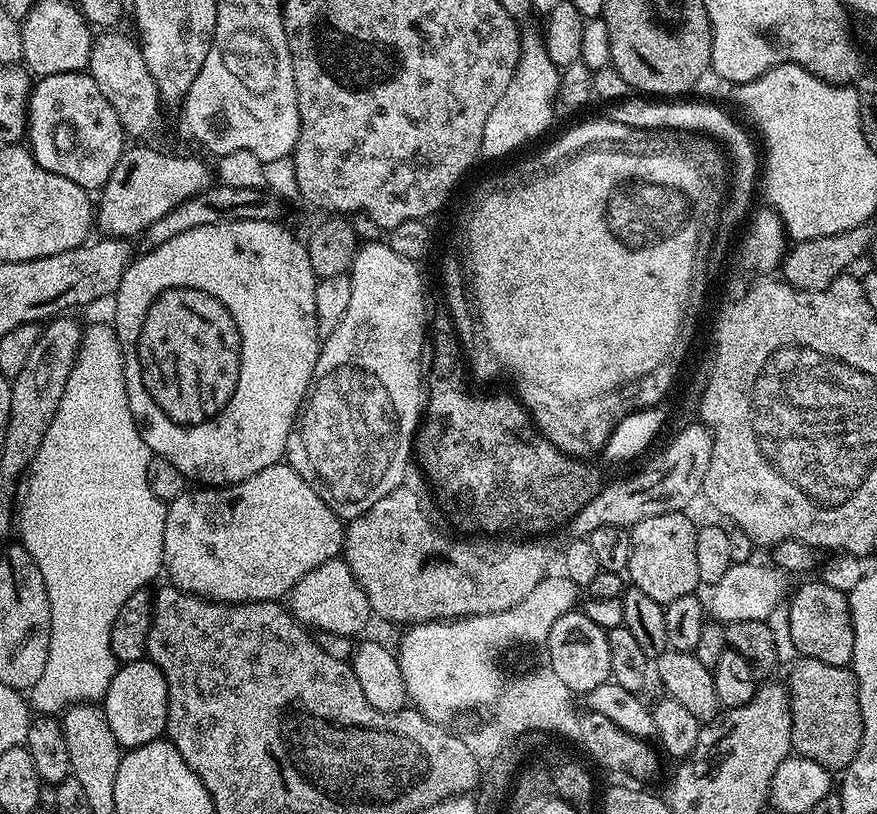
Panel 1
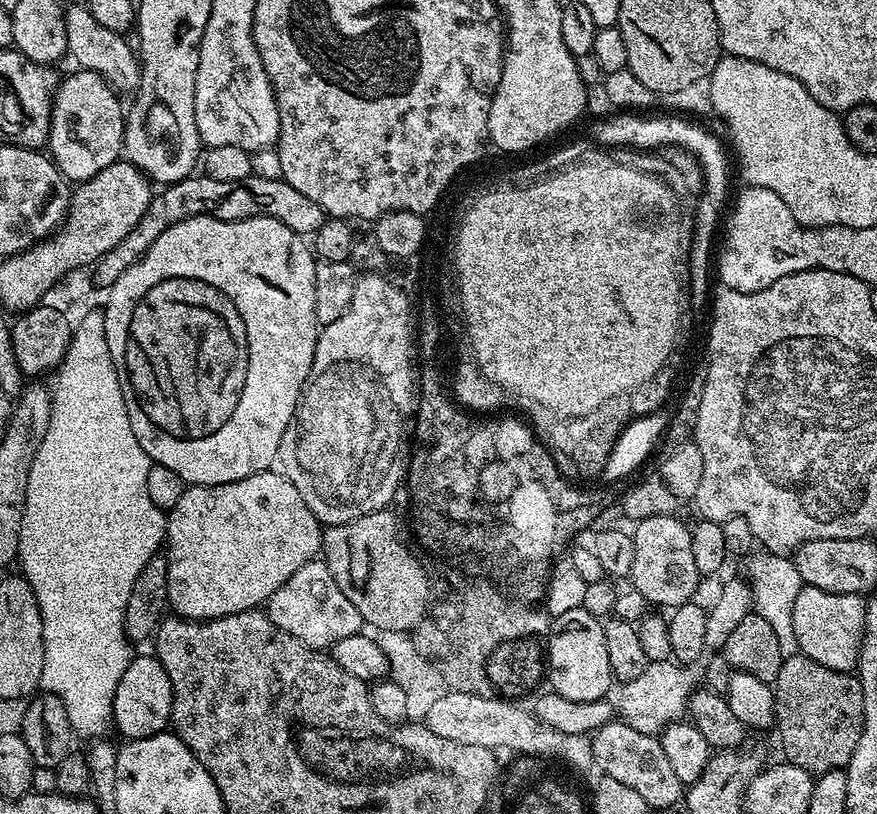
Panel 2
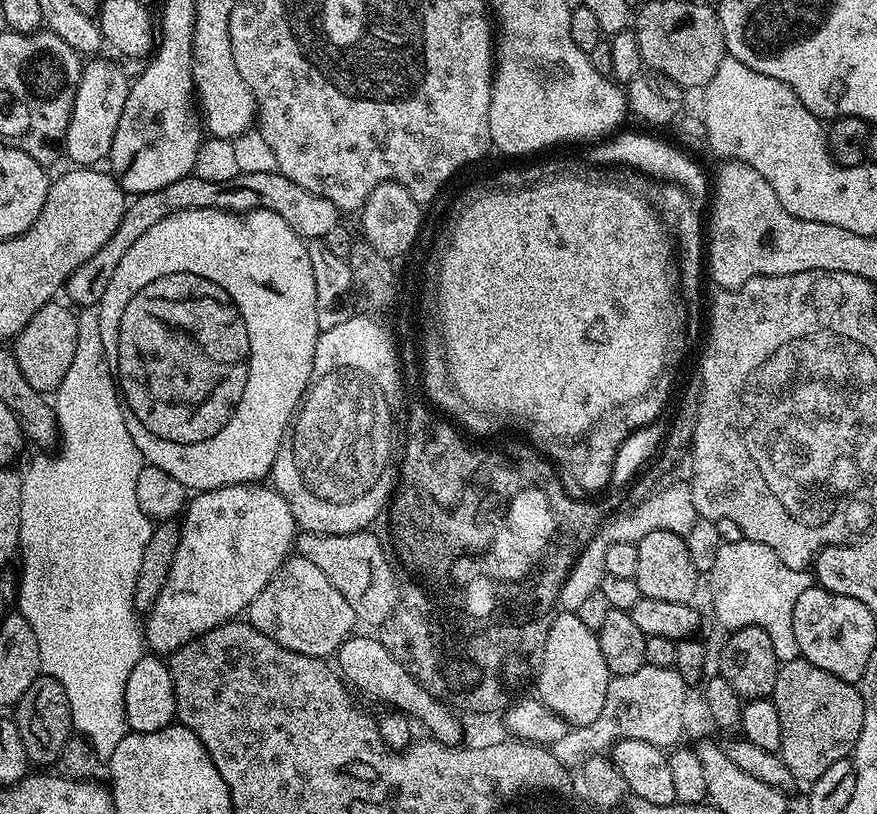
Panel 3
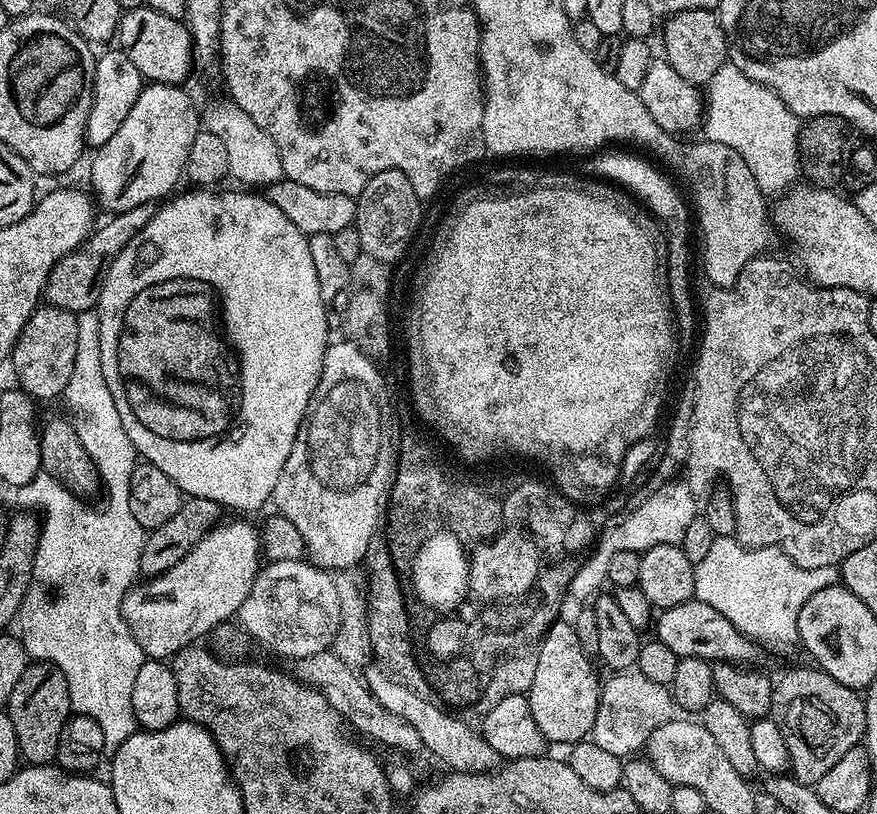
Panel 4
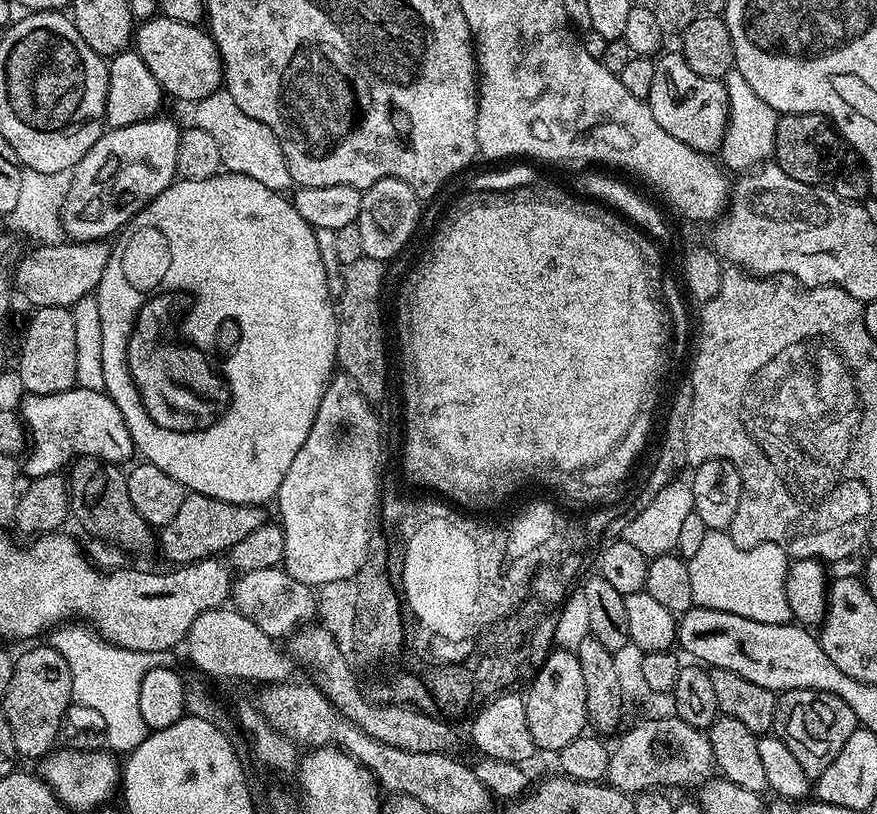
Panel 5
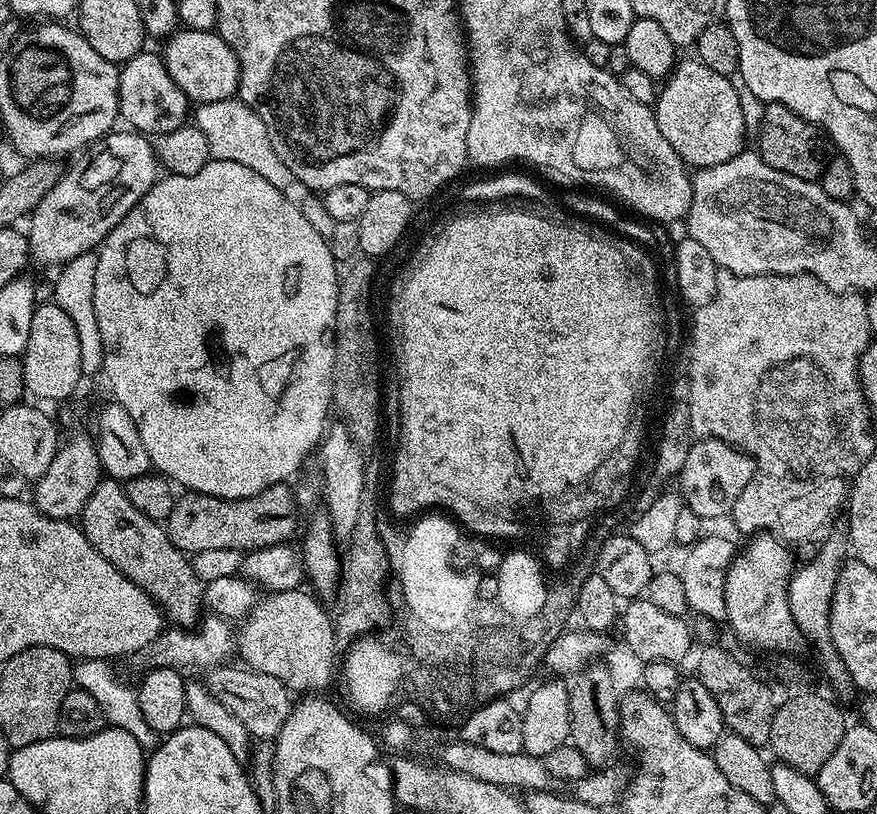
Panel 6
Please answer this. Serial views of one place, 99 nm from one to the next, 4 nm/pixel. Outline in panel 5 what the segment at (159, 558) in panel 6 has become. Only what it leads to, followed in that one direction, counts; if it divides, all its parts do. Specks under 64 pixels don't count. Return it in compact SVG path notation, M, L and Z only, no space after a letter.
M77 456L71 464L66 472L70 516L89 532L89 537L115 544L125 553L140 552L151 540L153 543L153 529L130 502L128 477L121 465L107 464L93 456Z

